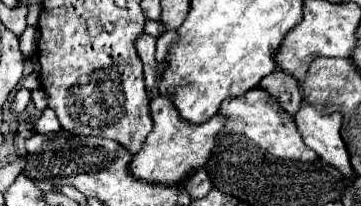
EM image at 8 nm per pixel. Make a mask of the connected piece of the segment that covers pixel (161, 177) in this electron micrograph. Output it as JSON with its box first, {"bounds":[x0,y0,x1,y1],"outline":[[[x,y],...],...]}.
{"bounds":[128,95,222,185],"outline":[[[158,95],[150,101],[152,105],[152,119],[154,119],[154,129],[148,135],[144,147],[132,157],[128,171],[134,179],[138,181],[146,181],[146,183],[154,183],[154,185],[180,185],[184,183],[198,167],[202,167],[208,159],[210,159],[210,151],[214,147],[214,135],[222,129],[222,117],[214,115],[208,123],[198,125],[198,127],[190,127],[190,123],[186,123],[178,111],[172,107],[172,103]]]}

